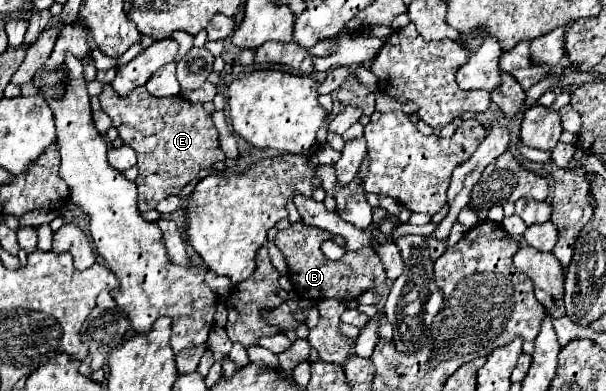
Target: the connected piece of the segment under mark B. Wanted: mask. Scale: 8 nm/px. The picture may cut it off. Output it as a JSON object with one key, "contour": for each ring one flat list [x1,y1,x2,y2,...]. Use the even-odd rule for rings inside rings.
{"contour":[[301,220,291,224,287,230,277,232,277,236,273,240,277,244,277,248,281,250,281,254,285,256,287,266,289,266,289,270,287,270,289,280,291,280,295,292,303,300,319,302,325,298,335,298,341,302,349,302,349,300,361,296,363,292,373,290,385,282,385,268,373,248,359,248,359,252,345,252,341,260,333,262,333,260,327,260,321,252,321,244,325,240,335,240,339,246,345,248,343,236,331,236,331,232,323,232,321,228,311,228,311,226,303,224]]}

